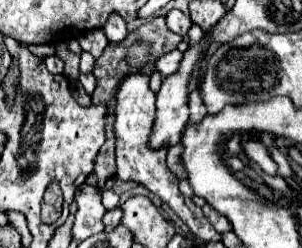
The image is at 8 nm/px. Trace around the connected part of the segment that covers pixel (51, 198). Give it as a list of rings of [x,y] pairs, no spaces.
[[[53,179],[49,185],[47,185],[47,191],[45,191],[45,195],[43,195],[43,201],[41,201],[41,209],[43,211],[49,211],[48,220],[43,220],[45,223],[53,223],[60,217],[62,212],[62,191],[60,189],[59,183],[57,183],[57,179]]]

